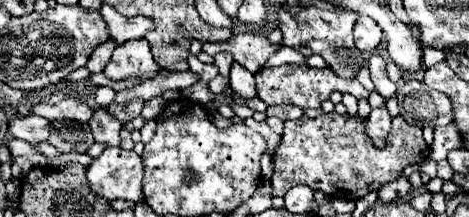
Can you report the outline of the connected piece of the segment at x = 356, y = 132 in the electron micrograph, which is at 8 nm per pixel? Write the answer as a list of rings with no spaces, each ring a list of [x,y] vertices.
[[[323,113],[317,119],[301,117],[285,121],[281,143],[273,155],[271,195],[283,197],[293,185],[305,183],[313,191],[323,191],[329,197],[355,201],[395,181],[407,165],[423,163],[429,153],[431,149],[425,143],[421,129],[407,125],[401,115],[393,119],[387,143],[381,149],[369,141],[369,135],[365,133],[365,119],[359,115]]]

